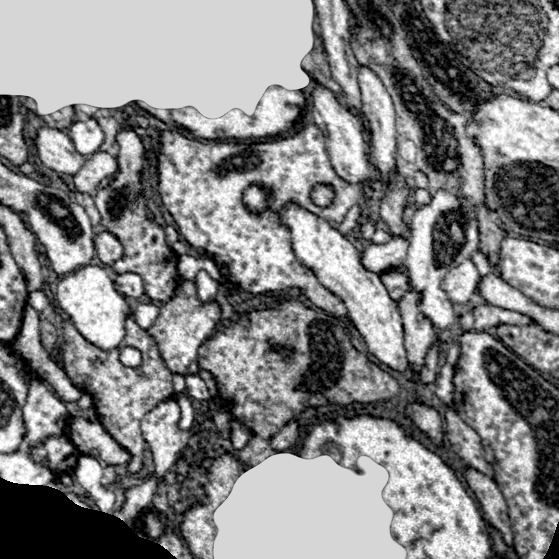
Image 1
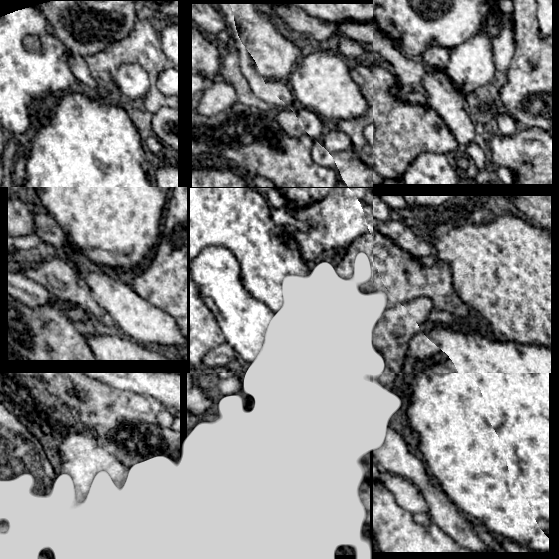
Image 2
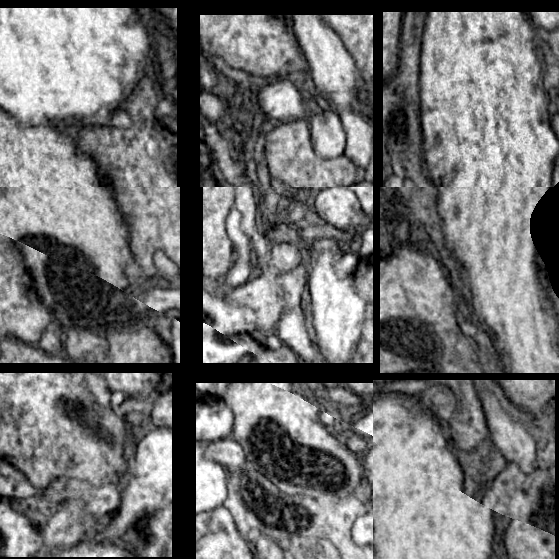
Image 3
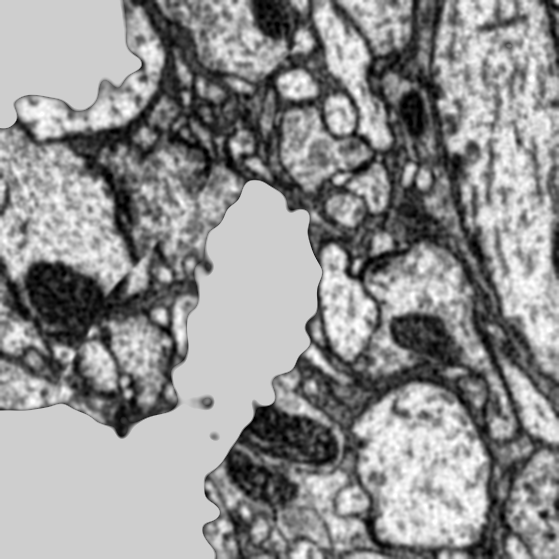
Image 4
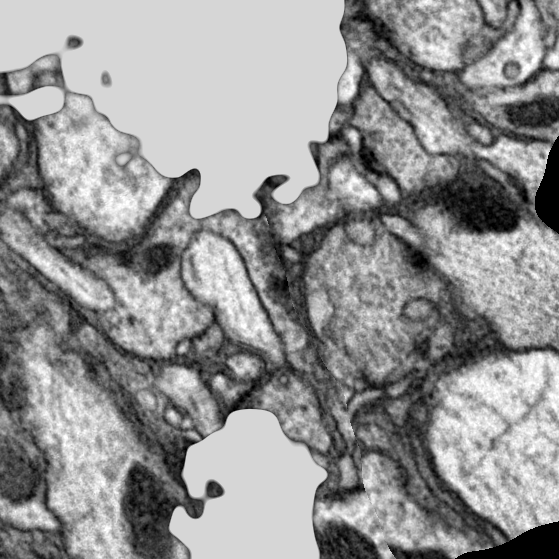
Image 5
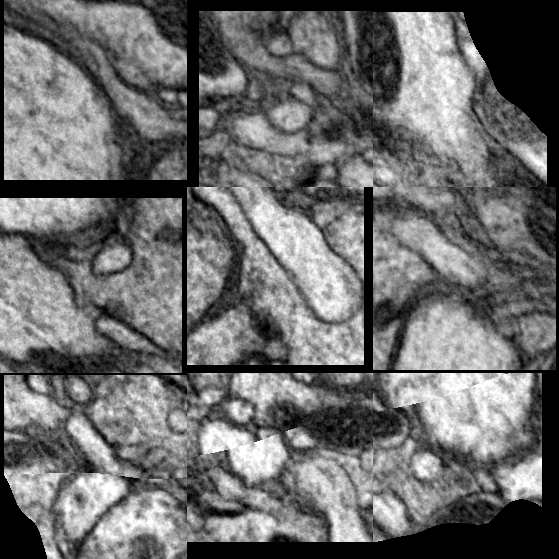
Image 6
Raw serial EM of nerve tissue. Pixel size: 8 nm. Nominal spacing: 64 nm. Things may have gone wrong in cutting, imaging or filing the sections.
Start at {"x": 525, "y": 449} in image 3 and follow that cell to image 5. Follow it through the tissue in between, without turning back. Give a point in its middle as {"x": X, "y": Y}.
{"x": 88, "y": 290}

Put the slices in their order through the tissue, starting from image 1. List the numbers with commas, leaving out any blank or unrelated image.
1, 2, 6, 5, 4, 3

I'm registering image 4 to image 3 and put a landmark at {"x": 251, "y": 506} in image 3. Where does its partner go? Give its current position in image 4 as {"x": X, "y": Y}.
{"x": 234, "y": 476}

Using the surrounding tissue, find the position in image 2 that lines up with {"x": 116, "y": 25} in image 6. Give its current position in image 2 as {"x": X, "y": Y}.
{"x": 419, "y": 542}

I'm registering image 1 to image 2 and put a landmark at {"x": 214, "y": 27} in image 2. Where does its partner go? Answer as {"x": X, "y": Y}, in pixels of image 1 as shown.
{"x": 23, "y": 159}

